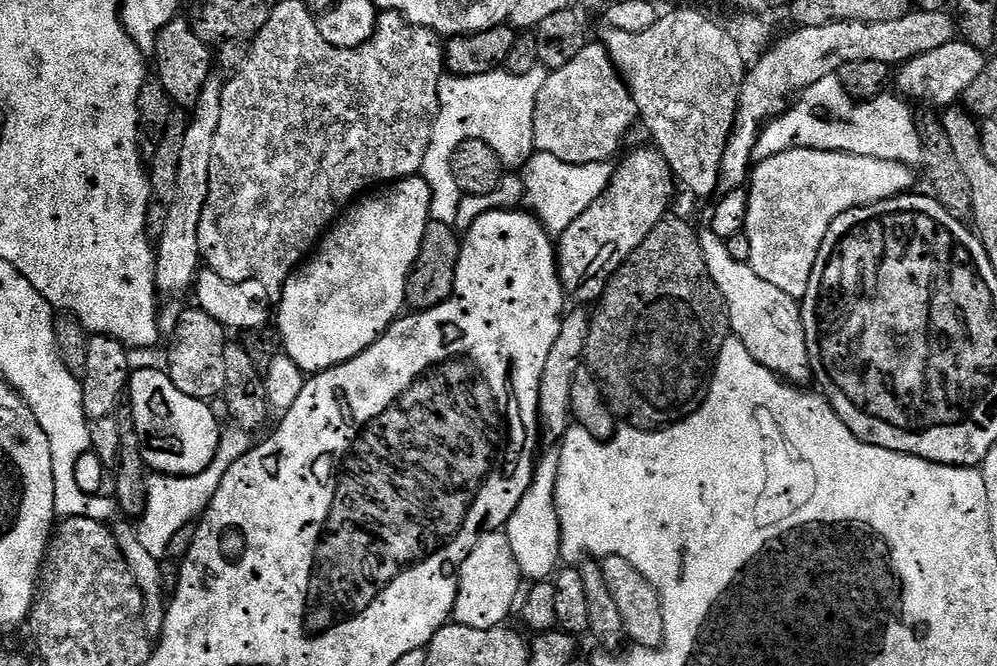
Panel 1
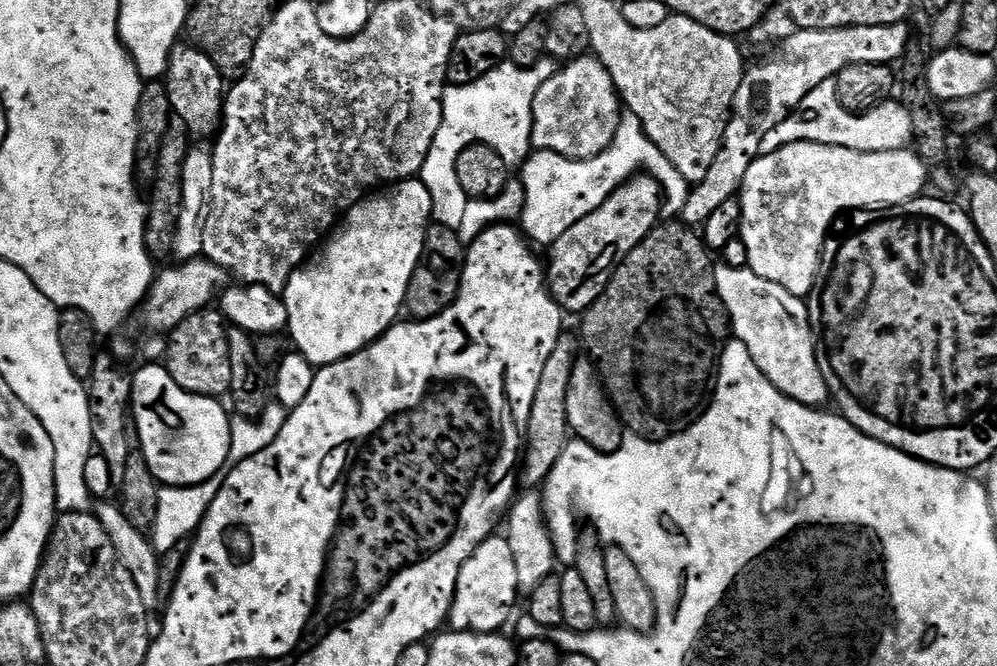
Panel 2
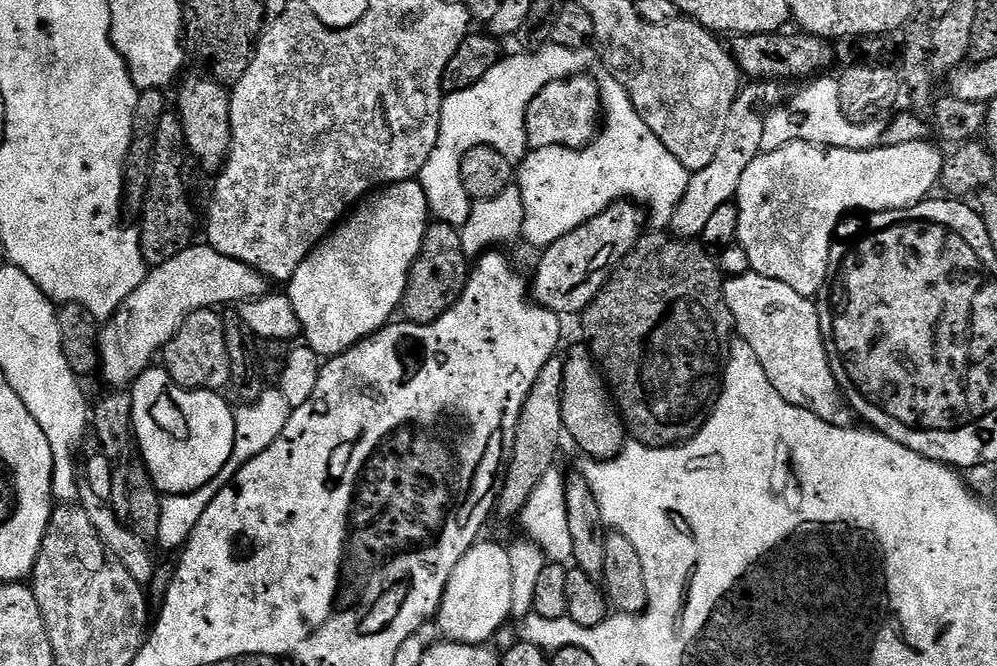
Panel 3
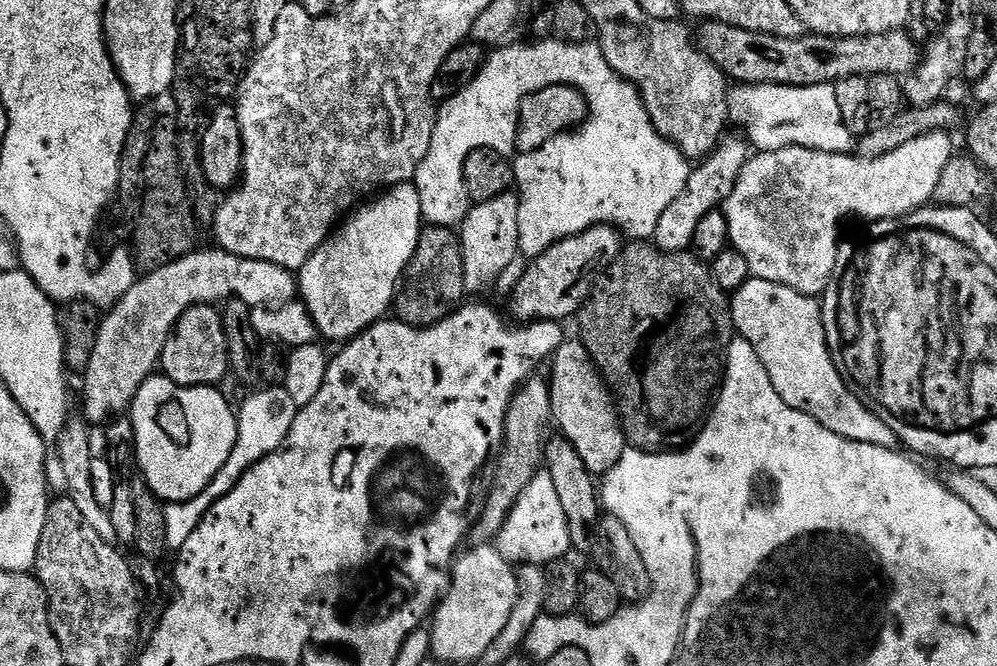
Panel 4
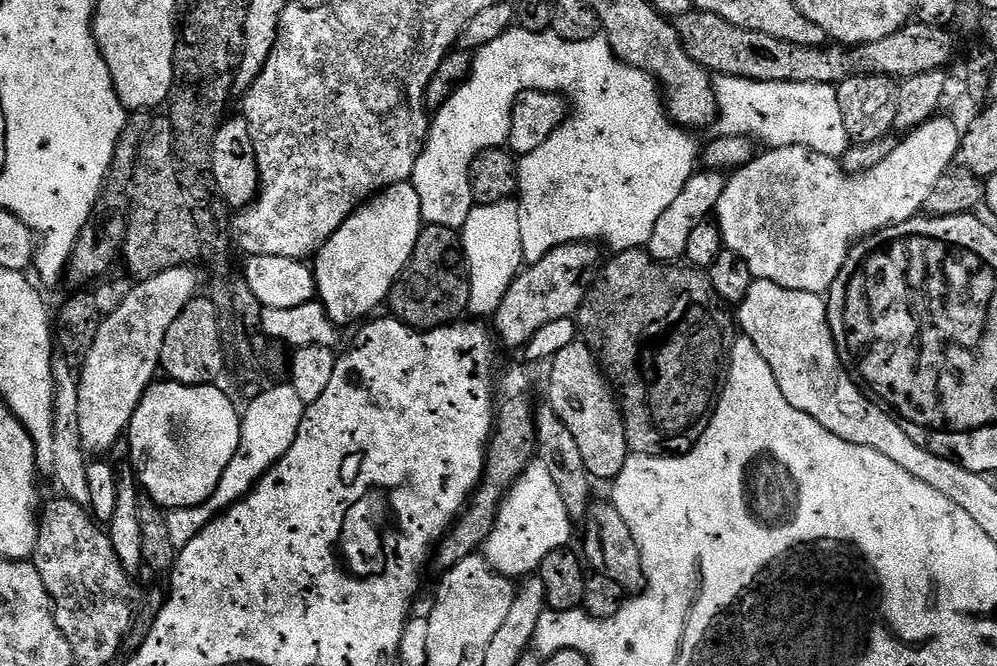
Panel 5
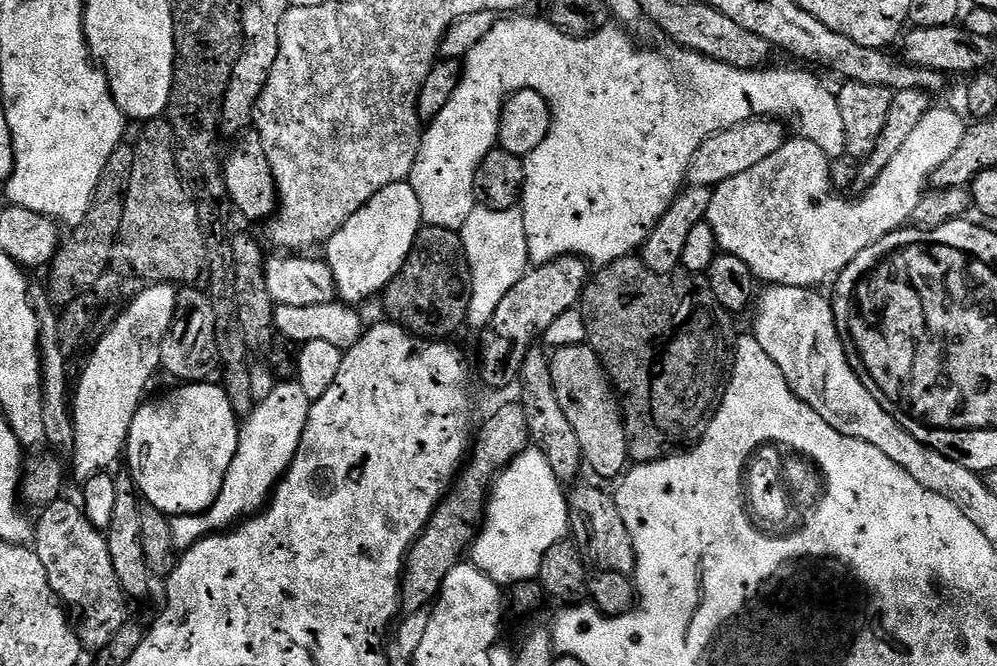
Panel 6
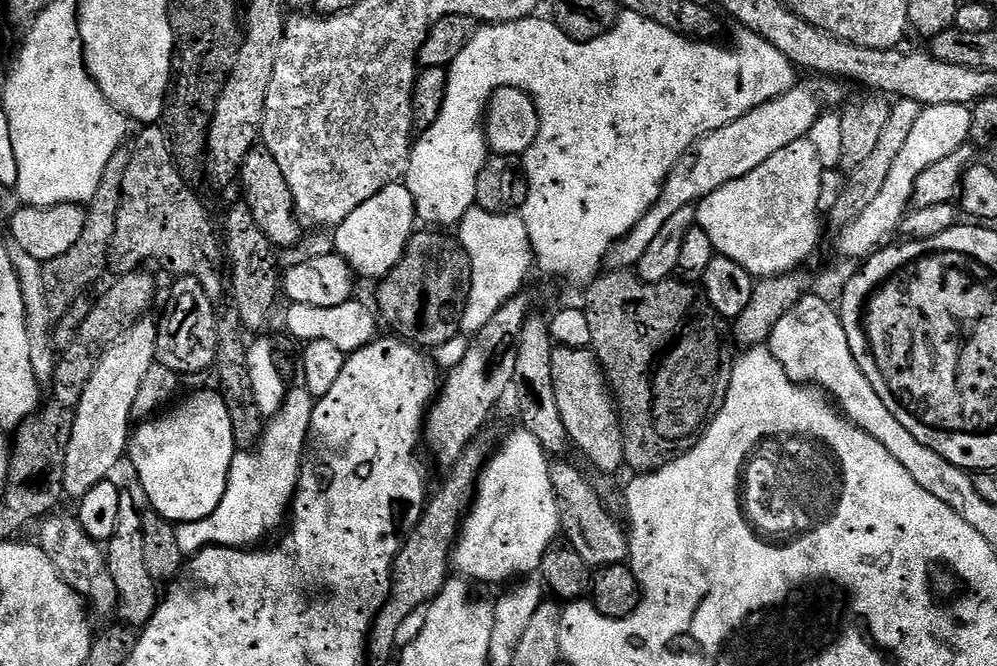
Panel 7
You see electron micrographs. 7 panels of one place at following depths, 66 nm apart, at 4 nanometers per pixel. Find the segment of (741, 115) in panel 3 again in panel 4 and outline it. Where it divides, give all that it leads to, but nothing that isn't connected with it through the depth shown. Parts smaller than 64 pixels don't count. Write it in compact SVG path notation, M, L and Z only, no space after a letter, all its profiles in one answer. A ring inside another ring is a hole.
M725 139L711 156L699 161L689 171L686 190L682 190L682 194L678 194L678 198L674 198L674 202L670 202L670 207L658 220L654 243L663 252L689 251L694 242L694 230L698 227L699 220L704 215L717 211L724 201L730 198L740 177L740 171L744 169L746 162L750 159L750 148L743 139L741 139L742 141L727 140Z

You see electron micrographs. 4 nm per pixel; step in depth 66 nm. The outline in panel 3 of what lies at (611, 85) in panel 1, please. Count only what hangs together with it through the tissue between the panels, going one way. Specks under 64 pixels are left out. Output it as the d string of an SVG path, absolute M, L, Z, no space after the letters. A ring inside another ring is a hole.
M591 75L571 76L550 82L533 98L526 110L527 147L546 146L584 148L592 143L602 127L600 85Z

